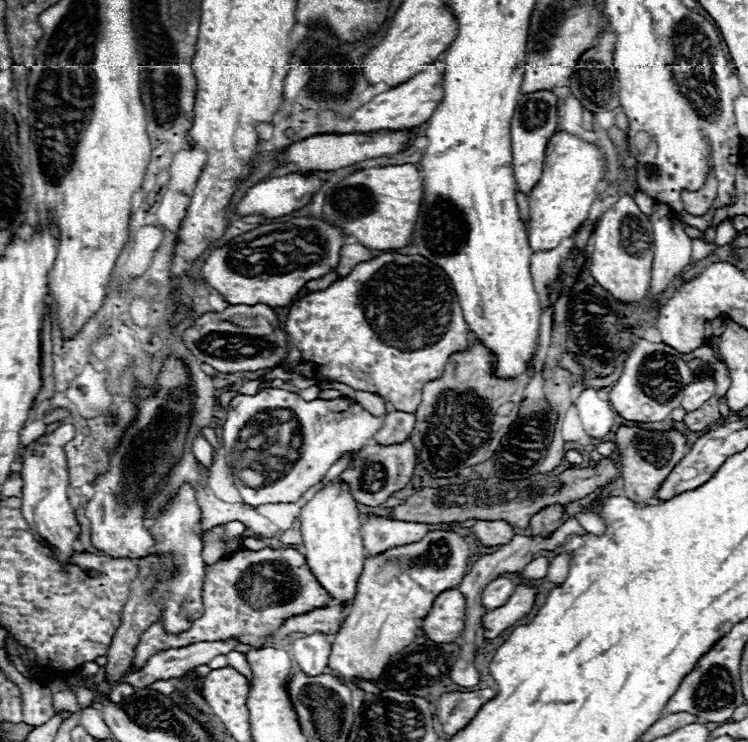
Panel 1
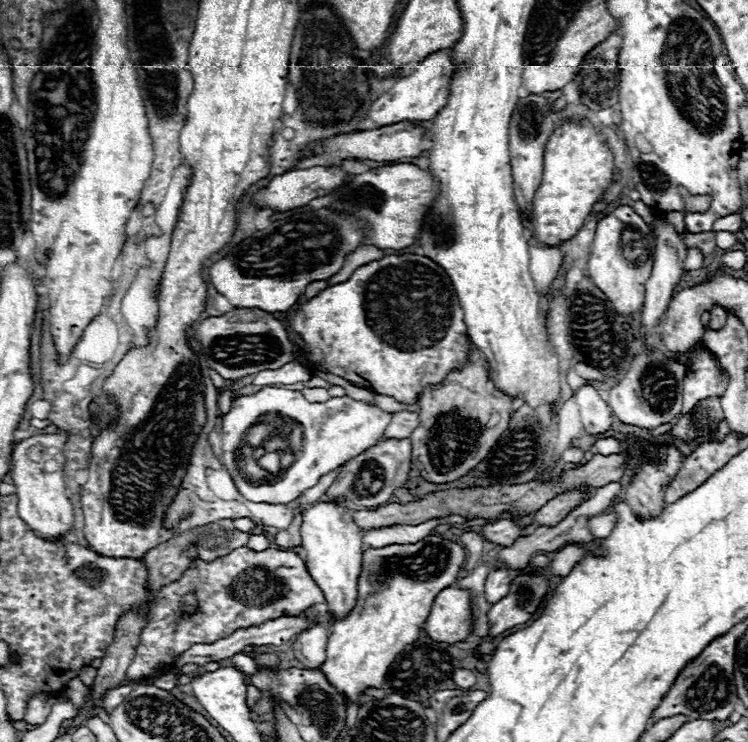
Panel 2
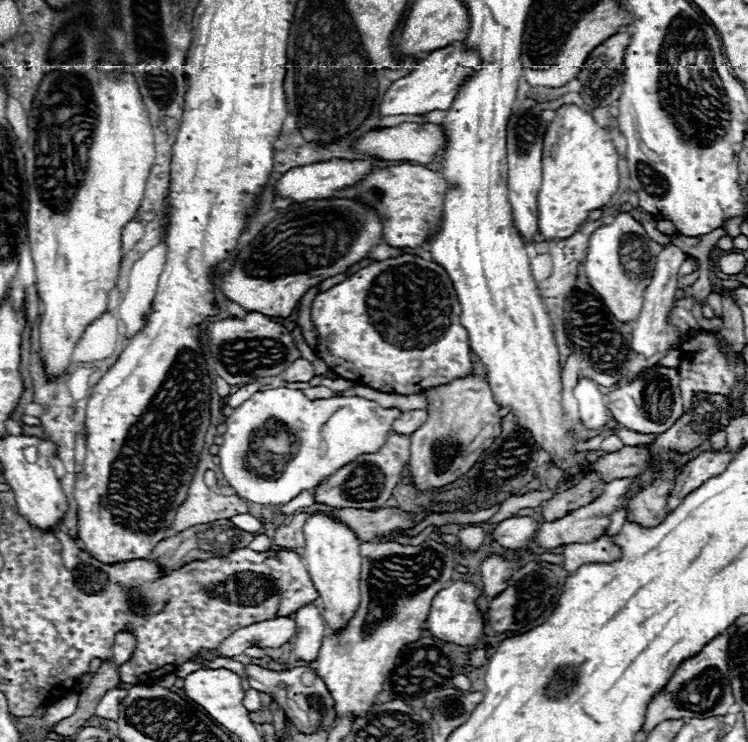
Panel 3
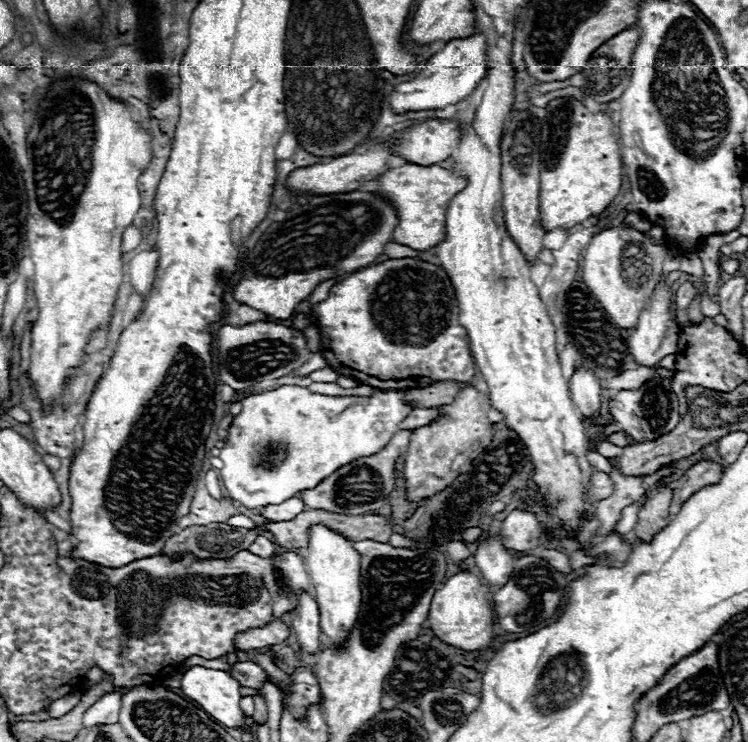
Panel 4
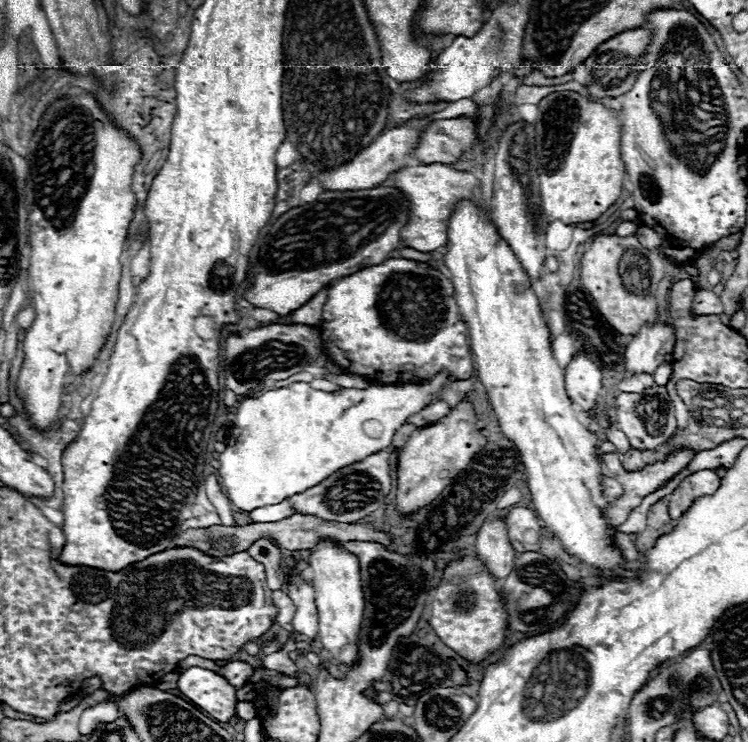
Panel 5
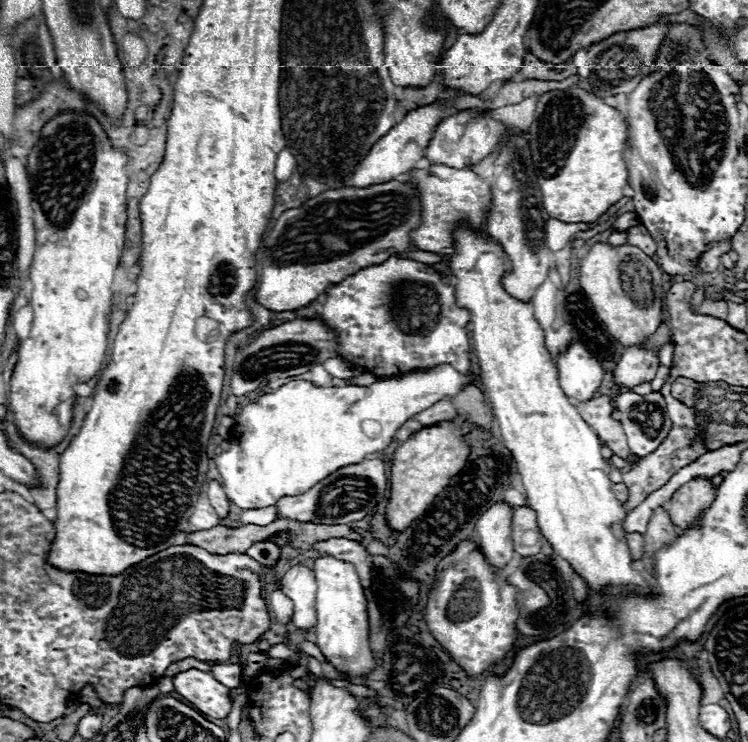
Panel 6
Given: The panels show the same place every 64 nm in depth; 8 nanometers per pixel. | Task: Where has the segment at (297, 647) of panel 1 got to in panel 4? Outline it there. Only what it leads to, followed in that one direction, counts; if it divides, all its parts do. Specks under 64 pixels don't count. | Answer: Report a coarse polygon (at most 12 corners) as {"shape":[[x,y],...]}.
{"shape":[[312,594],[292,612],[300,652],[316,654],[322,642],[320,612]]}

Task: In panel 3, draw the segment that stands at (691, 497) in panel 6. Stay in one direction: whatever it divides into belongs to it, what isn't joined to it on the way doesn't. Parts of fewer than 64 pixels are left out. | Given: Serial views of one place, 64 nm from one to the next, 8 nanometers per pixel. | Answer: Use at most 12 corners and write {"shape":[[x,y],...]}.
{"shape":[[704,450],[684,464],[668,496],[668,508],[702,482],[718,476],[732,452]]}

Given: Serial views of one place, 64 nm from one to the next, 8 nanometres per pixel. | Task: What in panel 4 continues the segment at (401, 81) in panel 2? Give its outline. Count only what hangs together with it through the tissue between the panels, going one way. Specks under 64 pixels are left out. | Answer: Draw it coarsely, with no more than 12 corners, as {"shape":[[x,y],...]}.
{"shape":[[484,36],[452,40],[388,96],[392,112],[436,110],[484,78]]}

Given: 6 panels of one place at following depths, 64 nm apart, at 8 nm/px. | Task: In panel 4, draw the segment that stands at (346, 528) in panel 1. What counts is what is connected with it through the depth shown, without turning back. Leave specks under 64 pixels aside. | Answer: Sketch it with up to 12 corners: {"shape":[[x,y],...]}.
{"shape":[[324,524],[308,528],[304,562],[332,644],[362,604],[360,554]]}

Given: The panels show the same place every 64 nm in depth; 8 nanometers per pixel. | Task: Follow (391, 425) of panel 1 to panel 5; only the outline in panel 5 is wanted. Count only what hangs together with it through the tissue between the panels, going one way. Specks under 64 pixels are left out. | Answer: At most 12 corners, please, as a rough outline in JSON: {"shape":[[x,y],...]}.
{"shape":[[446,402],[422,408],[406,422],[414,426],[428,426],[438,422],[450,406]]}

